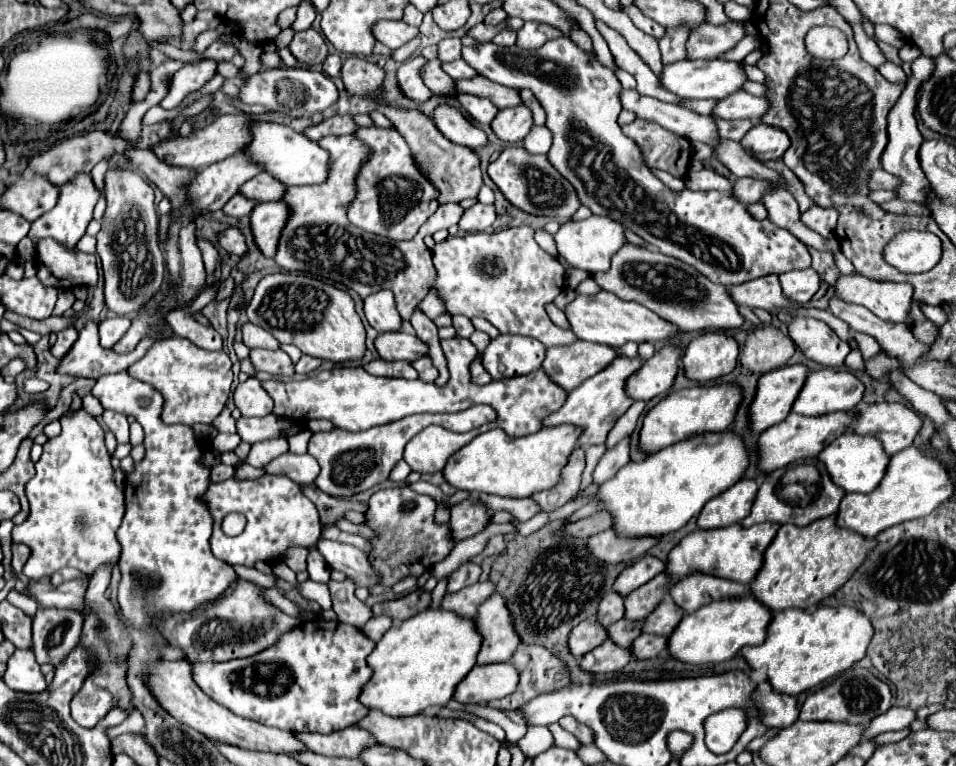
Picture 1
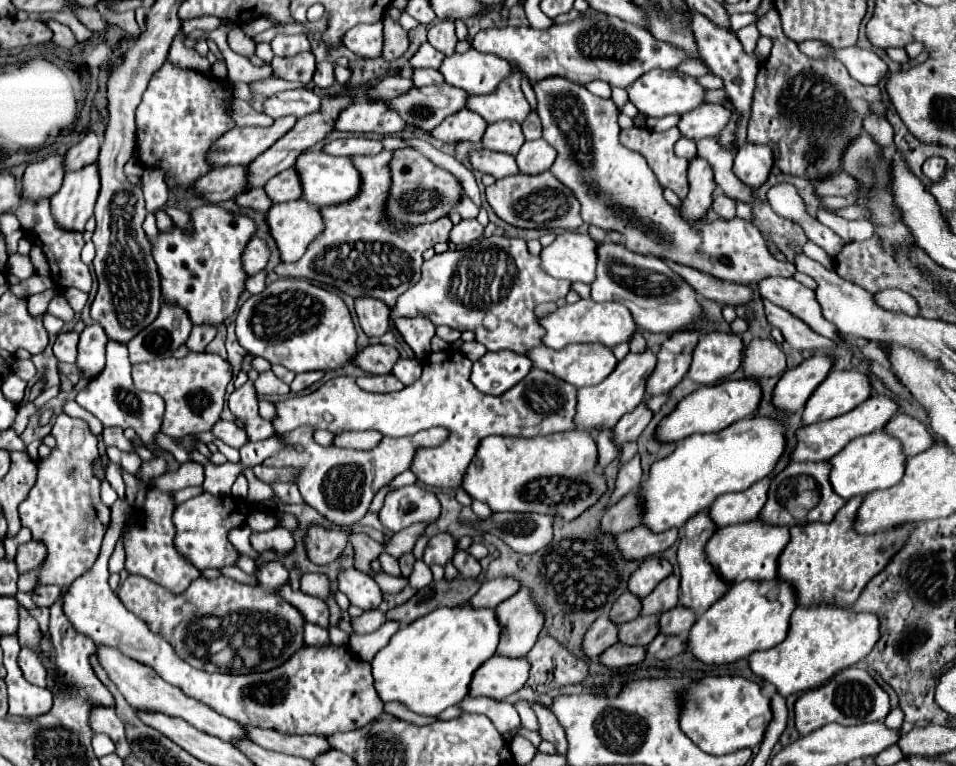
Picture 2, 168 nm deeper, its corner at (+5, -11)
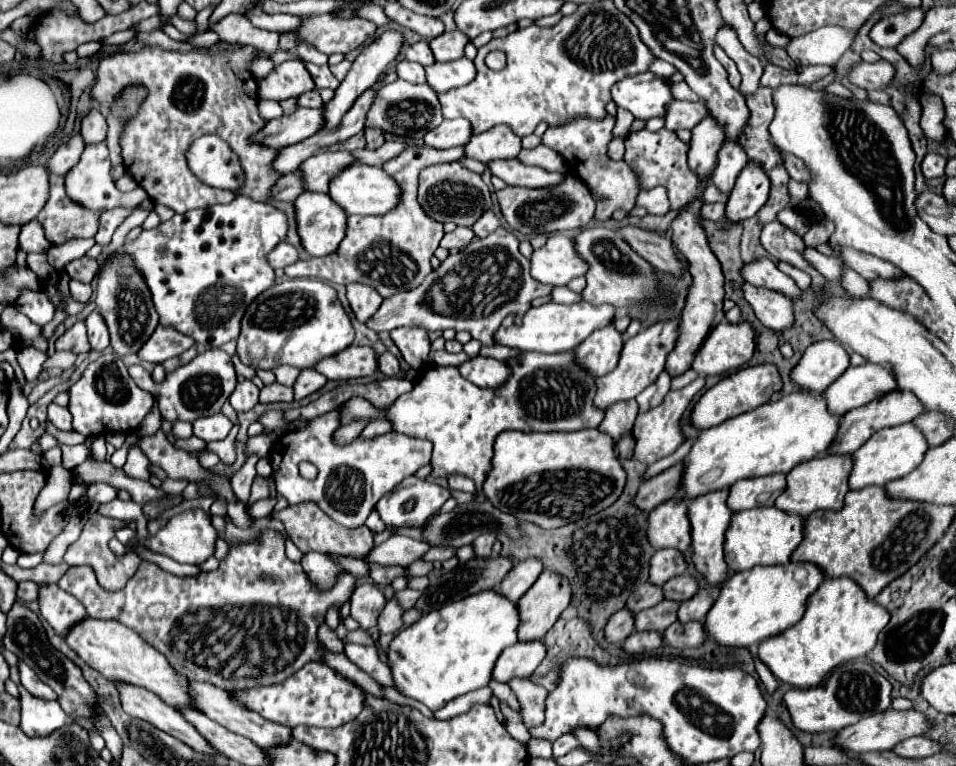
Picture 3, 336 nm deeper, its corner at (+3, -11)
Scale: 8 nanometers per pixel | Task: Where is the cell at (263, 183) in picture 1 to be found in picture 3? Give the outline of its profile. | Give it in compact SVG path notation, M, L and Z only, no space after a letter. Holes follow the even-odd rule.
M321 152L315 156L309 156L299 164L301 182L307 192L327 192L329 188L329 176L331 172L339 172L343 164L351 164L353 156L349 152Z

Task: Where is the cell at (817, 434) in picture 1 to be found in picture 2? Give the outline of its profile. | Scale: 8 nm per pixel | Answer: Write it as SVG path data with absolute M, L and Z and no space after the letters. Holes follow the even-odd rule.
M875 394L869 400L865 400L863 404L859 404L855 410L841 414L837 418L831 418L827 422L817 422L811 426L803 426L797 432L797 446L791 454L791 460L799 460L799 462L821 462L821 460L831 460L835 454L839 454L851 440L871 434L877 428L883 428L895 414L897 414L899 406L883 396L883 394Z

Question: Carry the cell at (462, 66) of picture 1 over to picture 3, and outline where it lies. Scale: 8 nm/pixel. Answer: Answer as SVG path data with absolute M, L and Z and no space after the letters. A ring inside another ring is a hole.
M401 60L397 64L397 74L399 78L411 82L411 84L427 84L427 78L425 78L425 70L421 64L417 62L409 62L409 60Z

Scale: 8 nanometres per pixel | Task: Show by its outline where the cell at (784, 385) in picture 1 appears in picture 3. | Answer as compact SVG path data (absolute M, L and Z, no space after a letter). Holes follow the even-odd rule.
M835 340L811 344L791 370L791 382L807 392L823 392L849 368L845 348Z

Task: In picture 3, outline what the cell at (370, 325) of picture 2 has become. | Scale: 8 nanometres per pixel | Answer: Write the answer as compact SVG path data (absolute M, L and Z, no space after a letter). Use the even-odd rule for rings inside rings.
M349 284L347 286L347 300L357 316L359 322L367 322L373 312L379 310L383 298L379 296L379 292L375 288L369 288L365 284Z

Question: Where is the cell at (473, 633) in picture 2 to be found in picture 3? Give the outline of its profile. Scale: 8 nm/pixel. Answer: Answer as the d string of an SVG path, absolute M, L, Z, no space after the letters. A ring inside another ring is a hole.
M495 590L477 592L477 596L467 596L457 604L423 614L413 626L399 630L389 644L387 662L395 690L437 712L449 700L487 686L499 654L517 642L517 626L515 604Z

